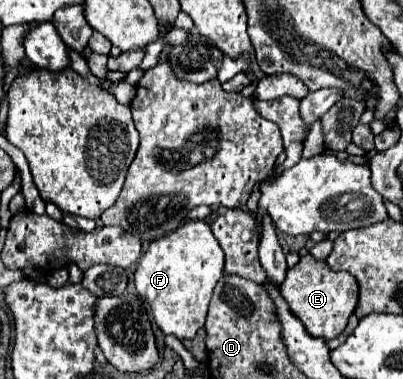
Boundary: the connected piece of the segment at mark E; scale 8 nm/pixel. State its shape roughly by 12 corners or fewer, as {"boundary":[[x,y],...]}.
{"boundary":[[303,256],[279,290],[313,338],[345,330],[357,280]]}

